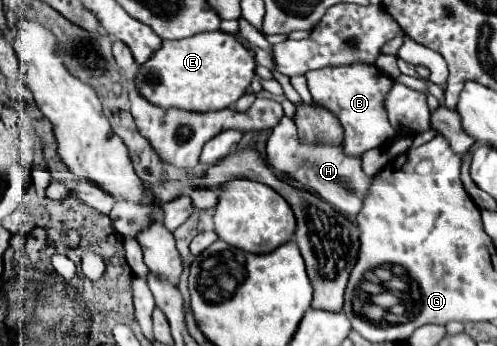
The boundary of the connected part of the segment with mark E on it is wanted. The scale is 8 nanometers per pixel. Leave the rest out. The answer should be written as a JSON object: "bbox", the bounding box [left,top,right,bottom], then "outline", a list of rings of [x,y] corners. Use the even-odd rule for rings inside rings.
{"bbox":[134,31,256,111],"outline":[[[206,31],[198,33],[180,41],[164,41],[162,47],[146,61],[146,65],[140,65],[134,83],[136,89],[148,99],[154,101],[160,107],[180,107],[188,111],[216,111],[224,107],[232,107],[248,89],[256,75],[256,59],[254,51],[244,47],[240,43],[240,35],[224,33],[224,31]]]}

